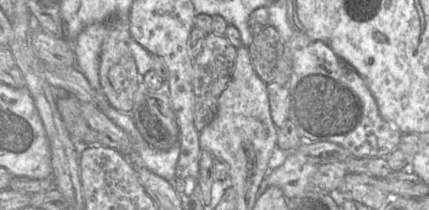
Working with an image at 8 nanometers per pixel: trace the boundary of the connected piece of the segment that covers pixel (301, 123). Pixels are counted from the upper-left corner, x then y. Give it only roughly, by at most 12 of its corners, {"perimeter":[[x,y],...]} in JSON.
{"perimeter":[[303,34],[288,119],[301,141],[385,158],[402,133],[352,64]]}

